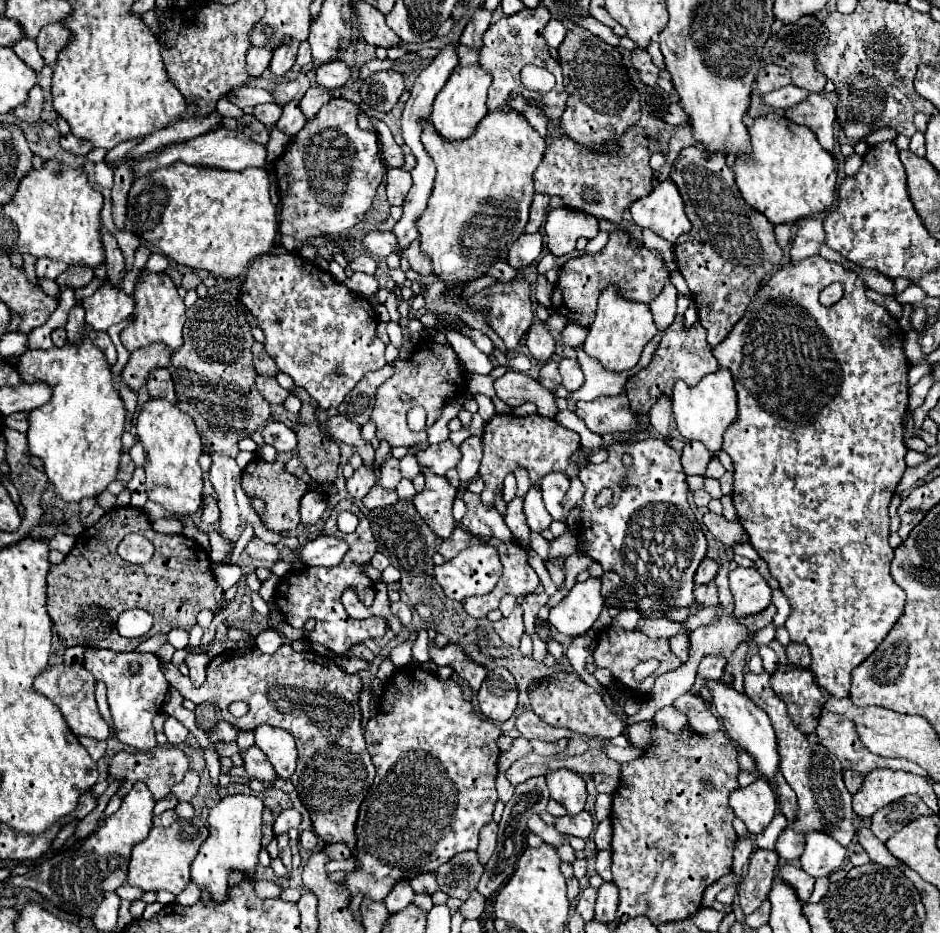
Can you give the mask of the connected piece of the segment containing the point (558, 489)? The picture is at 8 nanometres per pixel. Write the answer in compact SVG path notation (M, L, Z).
M551 471L541 479L541 489L543 489L543 501L547 511L553 515L555 521L561 521L563 517L561 501L565 499L565 493L569 489L569 477L561 471Z

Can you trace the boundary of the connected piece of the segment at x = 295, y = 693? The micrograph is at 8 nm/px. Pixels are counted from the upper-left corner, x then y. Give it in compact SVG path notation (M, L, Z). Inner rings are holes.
M289 643L281 645L273 655L265 655L257 647L221 653L211 659L207 679L201 687L193 687L191 679L181 675L173 663L161 661L161 671L169 685L185 699L191 699L195 705L205 701L217 705L223 719L235 729L255 729L259 723L267 723L291 731L299 749L291 783L301 803L309 809L313 831L325 843L343 841L355 851L359 805L375 777L371 755L365 749L361 711L357 705L363 687L359 675L347 675L331 657L313 651L295 653ZM235 701L245 701L249 705L243 717L233 717L229 713L227 707Z

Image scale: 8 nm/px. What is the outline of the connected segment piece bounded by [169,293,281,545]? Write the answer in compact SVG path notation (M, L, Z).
M217 293L205 299L197 299L187 309L187 321L183 325L183 345L171 355L171 377L177 393L177 407L187 413L201 435L203 451L211 457L209 479L219 499L219 535L237 543L245 525L253 525L259 539L265 543L279 543L281 535L267 531L257 513L251 509L251 501L241 487L241 469L235 463L239 453L237 443L267 423L271 409L269 403L255 391L255 367L251 363L253 335L249 321L241 309L241 301L233 293Z

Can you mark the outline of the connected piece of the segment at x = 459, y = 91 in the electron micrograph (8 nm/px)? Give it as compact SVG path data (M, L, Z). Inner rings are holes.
M457 65L453 69L453 73L449 75L443 89L437 93L437 97L433 101L433 111L429 117L429 121L435 125L435 129L447 141L467 139L471 135L471 131L475 131L479 121L487 113L487 89L489 89L489 85L491 85L491 73L485 71L481 65L473 65L473 67Z

